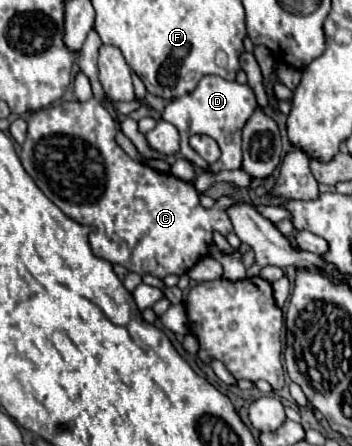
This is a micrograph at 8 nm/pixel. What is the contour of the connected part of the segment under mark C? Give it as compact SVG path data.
M90 31L86 43L80 49L80 59L78 59L82 73L86 73L86 77L92 83L92 93L94 93L92 99L86 103L62 103L32 113L28 121L28 137L20 151L20 161L26 173L42 189L42 193L54 205L58 205L64 211L64 215L68 215L80 225L90 225L88 241L96 257L102 257L110 263L120 263L128 271L134 271L138 275L150 273L160 279L164 279L170 273L182 275L206 255L214 229L220 231L222 235L232 231L226 209L230 205L243 202L221 197L212 208L204 209L200 205L200 197L196 189L190 183L180 181L170 173L160 173L148 165L140 165L122 151L122 147L116 143L116 133L118 133L116 123L108 113L108 109L102 105L102 85L98 81L98 65L96 65L100 45L102 41L98 33Z

